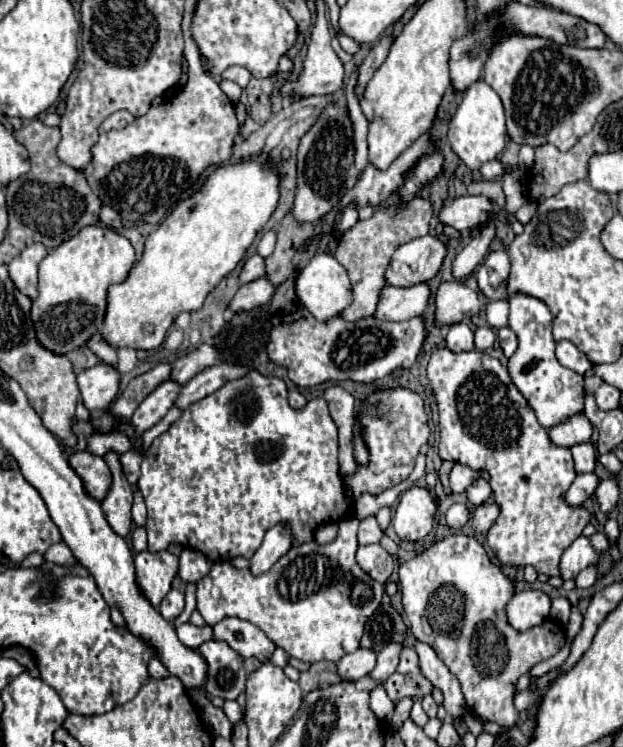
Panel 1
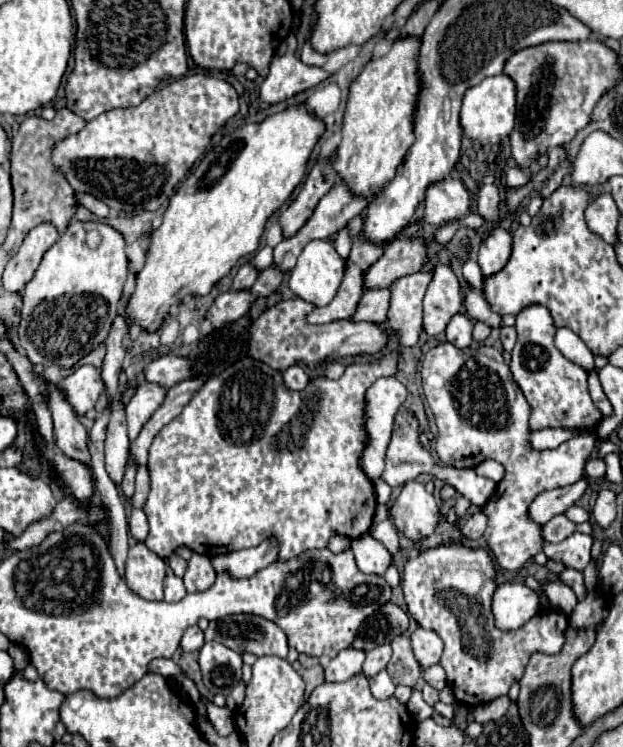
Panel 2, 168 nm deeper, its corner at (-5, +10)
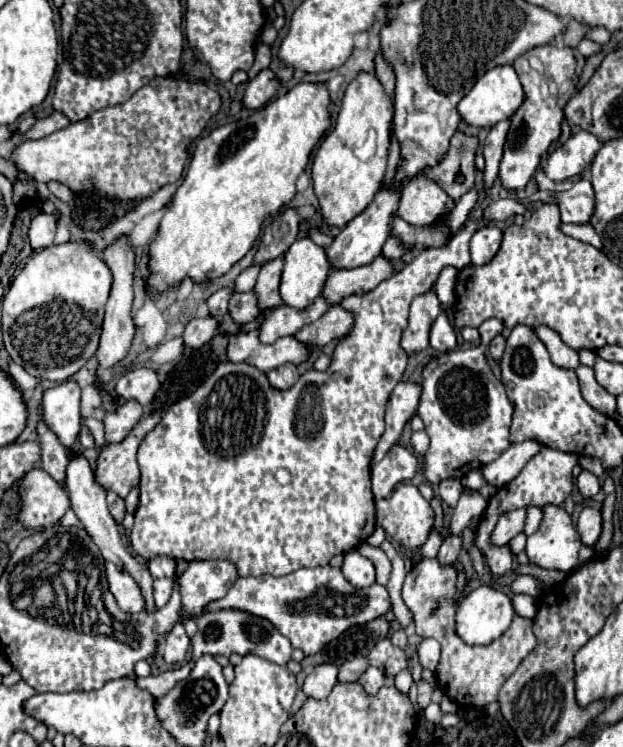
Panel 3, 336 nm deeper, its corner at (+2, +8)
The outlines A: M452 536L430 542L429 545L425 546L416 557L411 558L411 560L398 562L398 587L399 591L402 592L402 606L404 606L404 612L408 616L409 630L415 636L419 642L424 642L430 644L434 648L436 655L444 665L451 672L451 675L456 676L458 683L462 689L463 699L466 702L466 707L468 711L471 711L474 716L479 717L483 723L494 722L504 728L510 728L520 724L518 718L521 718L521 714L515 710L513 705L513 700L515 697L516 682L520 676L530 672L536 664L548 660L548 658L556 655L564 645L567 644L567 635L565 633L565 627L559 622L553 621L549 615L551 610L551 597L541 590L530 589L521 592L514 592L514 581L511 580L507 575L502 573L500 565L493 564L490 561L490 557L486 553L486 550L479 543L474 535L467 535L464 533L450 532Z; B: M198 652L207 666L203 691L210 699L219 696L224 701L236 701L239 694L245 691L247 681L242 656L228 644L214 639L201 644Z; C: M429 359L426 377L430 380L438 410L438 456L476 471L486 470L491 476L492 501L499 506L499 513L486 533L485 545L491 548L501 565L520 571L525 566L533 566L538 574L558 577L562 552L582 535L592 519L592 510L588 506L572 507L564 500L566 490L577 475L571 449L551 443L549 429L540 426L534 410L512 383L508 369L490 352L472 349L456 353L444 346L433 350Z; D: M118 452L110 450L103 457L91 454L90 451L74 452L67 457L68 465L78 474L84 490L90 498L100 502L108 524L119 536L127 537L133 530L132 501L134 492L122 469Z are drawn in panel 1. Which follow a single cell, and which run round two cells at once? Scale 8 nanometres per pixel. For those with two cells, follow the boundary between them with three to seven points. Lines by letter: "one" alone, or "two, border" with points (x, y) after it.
A: two, border (515, 593), (504, 607), (504, 616), (506, 621), (517, 631), (524, 631), (549, 618)
B: one
C: one
D: two, border (103, 457), (102, 459), (110, 473), (110, 485), (101, 502)

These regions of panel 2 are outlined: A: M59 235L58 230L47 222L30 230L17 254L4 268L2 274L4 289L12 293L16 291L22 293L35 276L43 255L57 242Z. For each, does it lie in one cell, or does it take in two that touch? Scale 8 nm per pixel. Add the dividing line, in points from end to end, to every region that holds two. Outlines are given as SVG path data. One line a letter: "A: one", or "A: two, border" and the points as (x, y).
A: one

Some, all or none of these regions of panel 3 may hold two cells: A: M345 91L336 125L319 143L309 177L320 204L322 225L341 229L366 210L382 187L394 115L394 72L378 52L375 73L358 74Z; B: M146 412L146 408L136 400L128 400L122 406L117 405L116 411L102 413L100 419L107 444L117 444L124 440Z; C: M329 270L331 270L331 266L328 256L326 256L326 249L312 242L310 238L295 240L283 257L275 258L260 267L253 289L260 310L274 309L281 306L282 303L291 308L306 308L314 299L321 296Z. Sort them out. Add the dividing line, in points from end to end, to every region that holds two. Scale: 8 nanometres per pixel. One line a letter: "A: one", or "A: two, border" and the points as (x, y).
A: two, border (375, 73), (374, 75), (383, 89), (392, 97)
B: one
C: two, border (283, 257), (283, 267), (278, 286), (282, 302)

